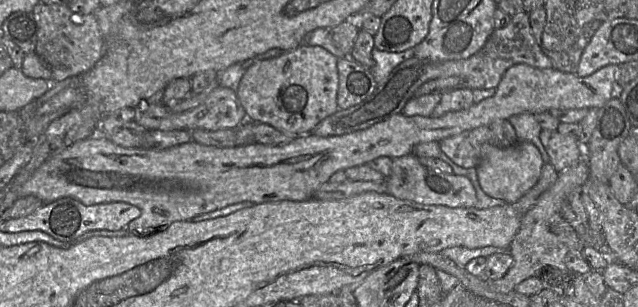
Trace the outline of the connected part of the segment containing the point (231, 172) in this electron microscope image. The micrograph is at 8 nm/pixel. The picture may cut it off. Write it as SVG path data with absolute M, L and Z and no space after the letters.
M517 64L517 65L511 66L510 68L506 70L498 86L496 87L495 93L493 96L483 99L480 102L473 104L468 109L448 112L440 117L424 117L424 116L419 116L419 115L404 116L402 114L397 114L397 115L390 117L389 119L385 121L378 122L364 130L360 130L360 131L356 131L353 133L344 134L340 136L330 136L330 137L321 137L321 136L317 136L312 133L309 133L305 135L299 135L295 137L290 143L286 145L282 145L282 146L270 146L270 145L255 143L251 145L236 146L236 147L230 147L230 148L218 148L218 147L206 146L206 145L196 143L194 141L190 141L190 142L180 144L177 146L173 146L167 149L156 150L156 149L147 149L147 148L126 148L126 147L119 146L113 143L111 140L109 140L107 137L103 135L97 134L90 138L80 140L78 142L73 143L72 145L64 148L59 153L55 154L54 156L46 160L39 168L35 170L32 176L20 186L17 192L17 197L19 198L19 197L24 197L24 196L29 196L29 195L36 196L37 198L42 200L44 204L51 203L62 197L74 198L80 201L81 203L83 203L84 205L93 205L93 204L107 203L107 202L130 203L132 205L137 206L141 210L141 214L138 218L129 222L126 228L124 229L127 229L128 232L136 234L136 235L149 235L157 230L160 230L160 229L163 229L169 226L173 222L191 220L193 217L197 215L209 213L209 212L227 207L229 205L237 204L240 202L252 202L254 204L261 204L265 202L276 202L276 201L283 201L283 200L292 200L292 201L309 200L313 198L318 188L323 183L326 183L329 180L329 178L337 171L346 170L348 168L352 168L355 166L365 165L379 157L390 157L392 159L397 158L397 157L402 157L402 156L413 153L413 148L417 144L432 142L432 141L440 142L445 138L448 138L454 135L458 135L464 131L469 131L469 130L478 128L480 126L490 124L497 120L509 119L511 116L516 115L516 114L521 114L525 112L538 114L541 112L547 112L551 109L580 109L580 108L599 109L612 97L613 83L616 79L616 74L618 73L619 67L620 67L619 65L610 64L610 65L607 65L607 66L604 66L598 69L597 71L595 71L593 74L589 76L578 77L574 73L559 71L553 67L546 68L546 69L539 69L539 68L531 67L527 64Z

